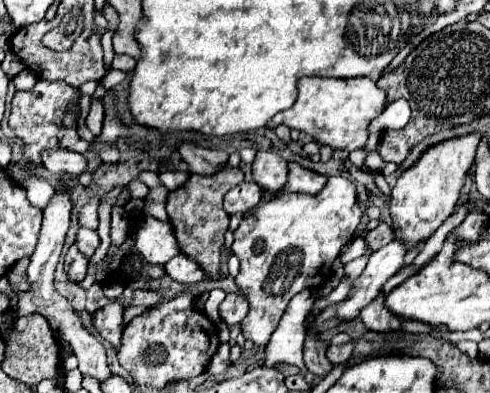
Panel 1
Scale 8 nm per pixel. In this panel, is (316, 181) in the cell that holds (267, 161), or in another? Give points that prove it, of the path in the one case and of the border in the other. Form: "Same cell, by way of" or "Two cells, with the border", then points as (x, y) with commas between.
Two cells, with the border (263, 191), (271, 190), (272, 192), (275, 192), (279, 189), (283, 189), (284, 184), (286, 184), (287, 182), (287, 162)

